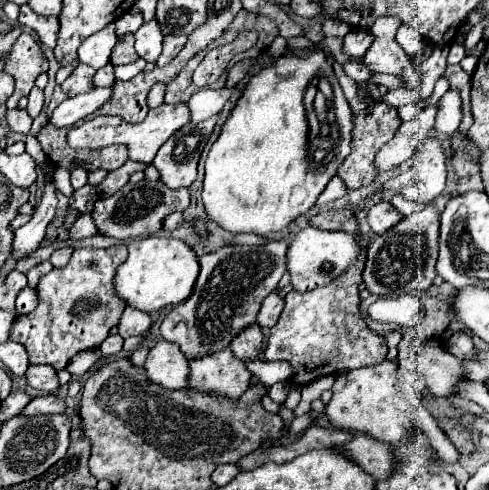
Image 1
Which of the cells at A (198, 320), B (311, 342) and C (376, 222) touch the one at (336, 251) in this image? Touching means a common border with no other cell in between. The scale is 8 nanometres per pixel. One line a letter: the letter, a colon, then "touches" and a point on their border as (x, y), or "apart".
A: touches (286, 256)
B: touches (328, 283)
C: apart

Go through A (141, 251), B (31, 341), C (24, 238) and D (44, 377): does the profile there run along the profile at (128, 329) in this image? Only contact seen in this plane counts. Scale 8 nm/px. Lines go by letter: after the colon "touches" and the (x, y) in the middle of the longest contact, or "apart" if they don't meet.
A: touches (137, 308)
B: touches (120, 315)
C: apart
D: apart

